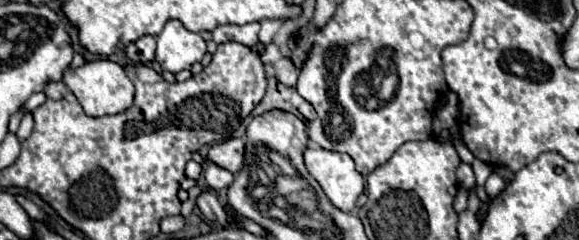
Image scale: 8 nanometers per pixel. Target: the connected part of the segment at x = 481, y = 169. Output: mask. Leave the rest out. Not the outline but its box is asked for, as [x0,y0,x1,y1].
[472,158,493,200]

